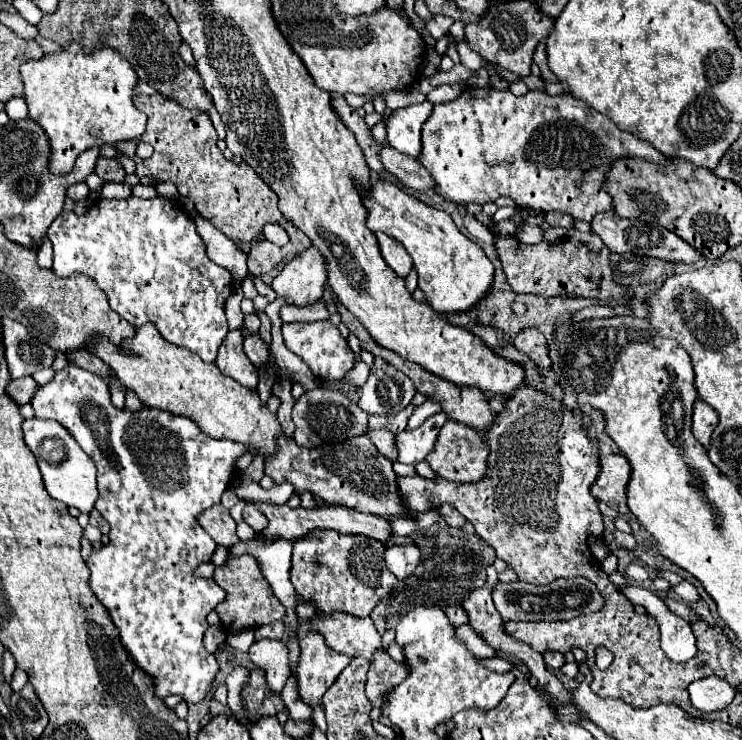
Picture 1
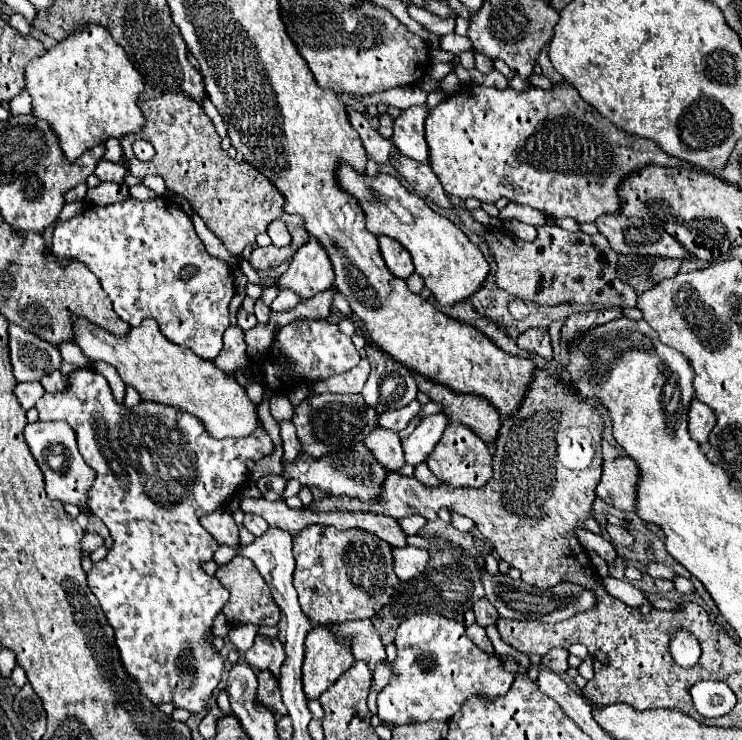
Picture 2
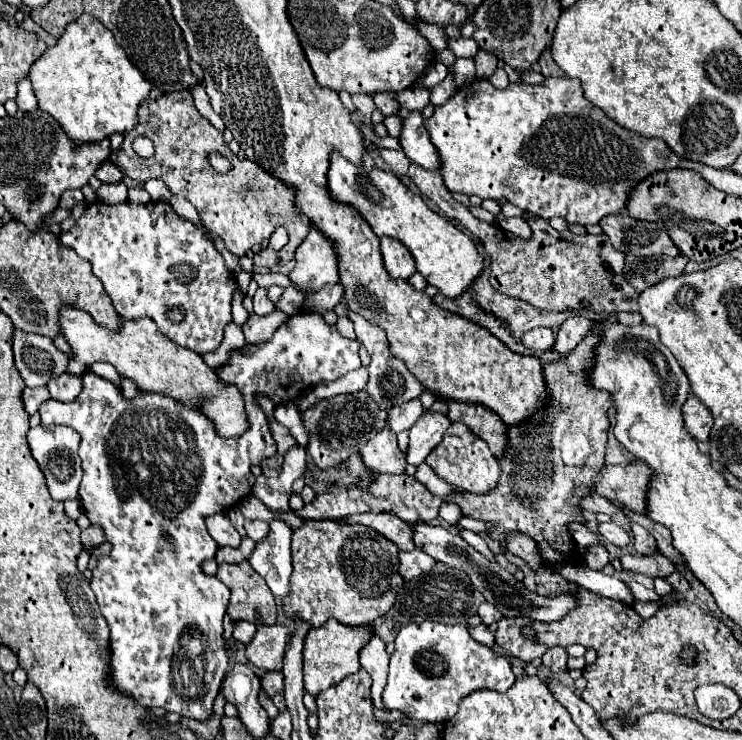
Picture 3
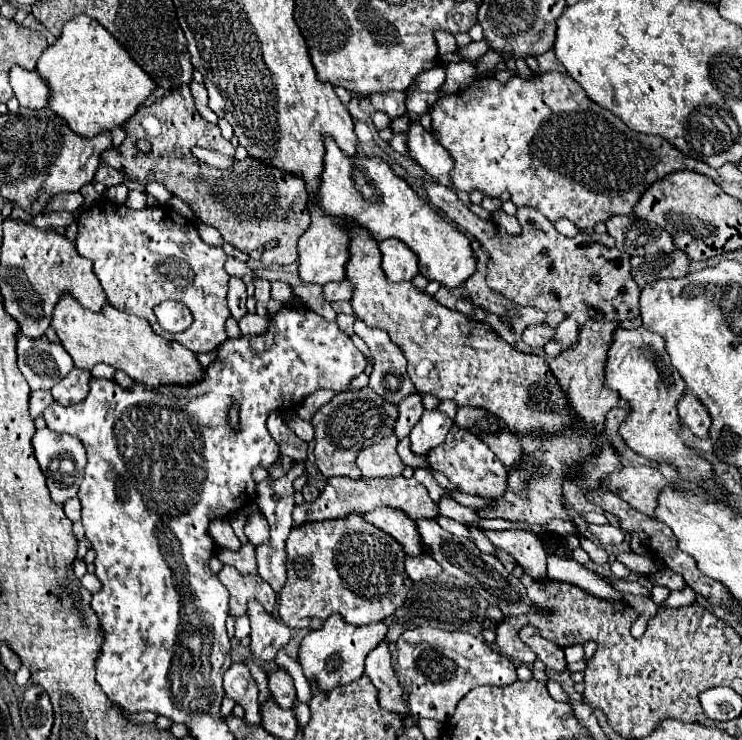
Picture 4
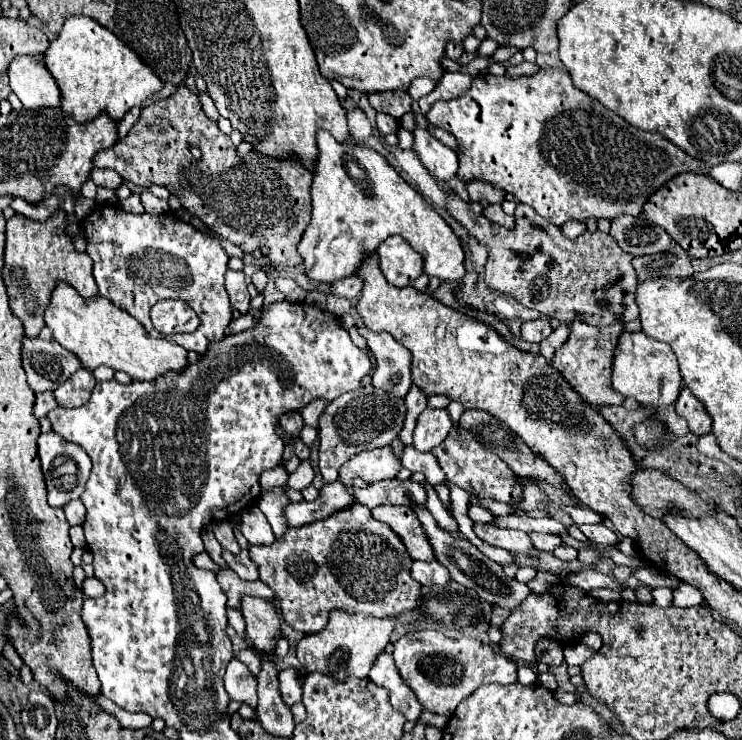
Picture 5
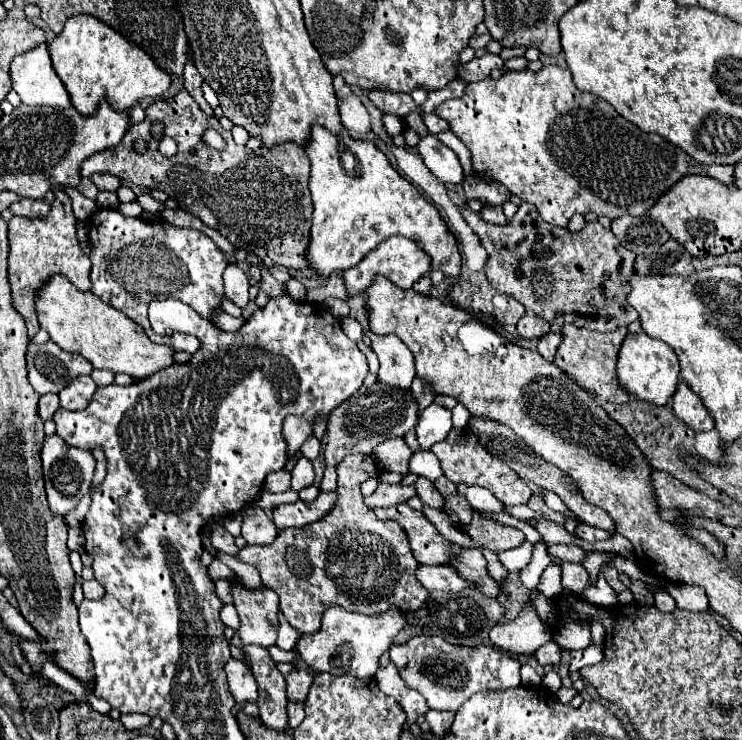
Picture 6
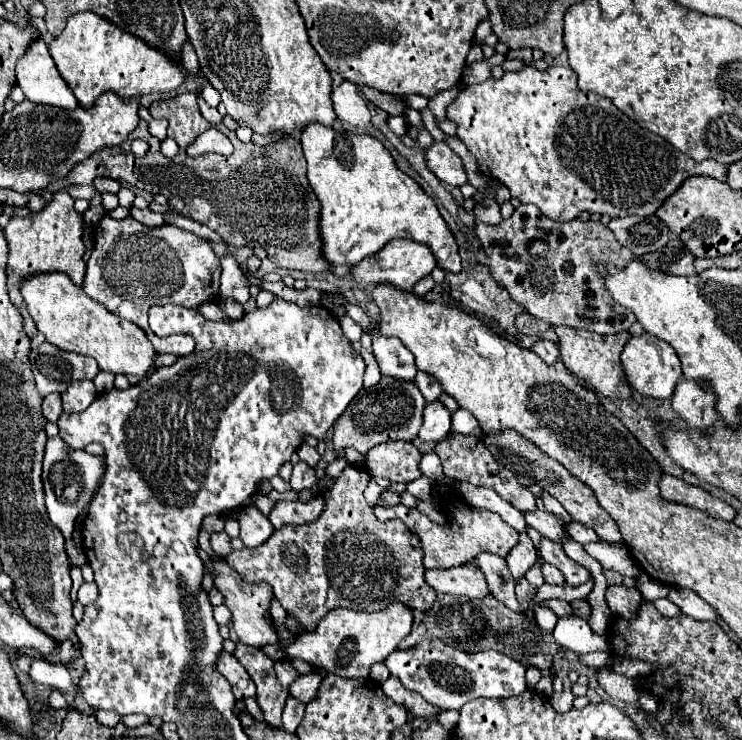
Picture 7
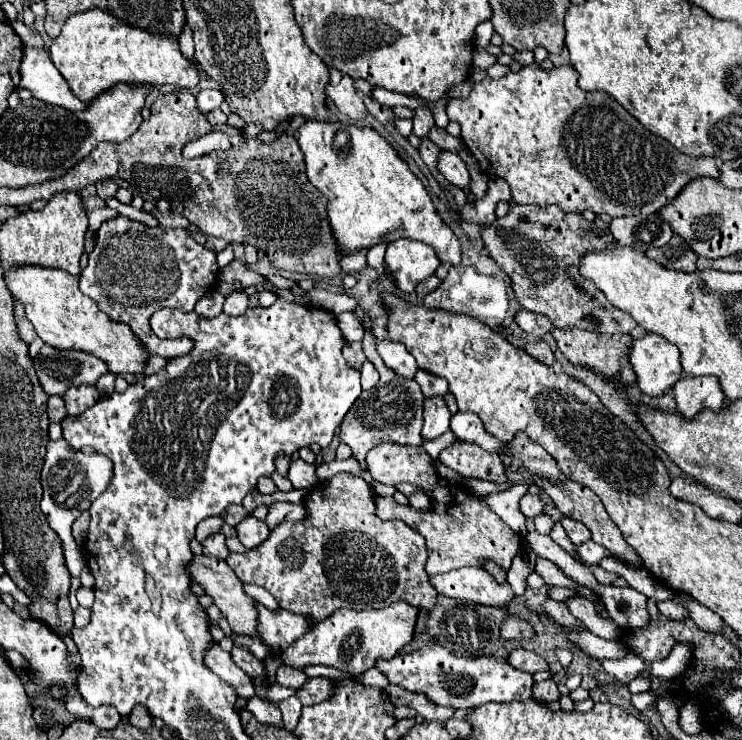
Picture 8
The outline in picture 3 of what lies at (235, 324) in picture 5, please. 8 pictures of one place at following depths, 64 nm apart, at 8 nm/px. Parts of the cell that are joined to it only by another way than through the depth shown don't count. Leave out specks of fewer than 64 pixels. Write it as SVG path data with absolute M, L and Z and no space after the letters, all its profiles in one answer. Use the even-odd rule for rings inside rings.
M274 310L274 312L268 314L268 316L250 314L248 322L242 324L246 342L258 344L258 342L262 342L262 340L268 340L268 338L274 334L274 330L278 328L278 324L282 324L282 320L286 320L286 314L284 314L282 310Z

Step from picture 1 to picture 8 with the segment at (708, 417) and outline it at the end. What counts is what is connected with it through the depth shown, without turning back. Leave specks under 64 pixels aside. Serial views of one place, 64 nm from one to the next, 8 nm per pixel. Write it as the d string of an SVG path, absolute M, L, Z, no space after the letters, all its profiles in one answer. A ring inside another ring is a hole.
M684 376L674 384L672 390L676 400L676 410L686 418L696 416L702 408L718 412L720 406L724 406L726 398L716 376L700 376L700 378Z

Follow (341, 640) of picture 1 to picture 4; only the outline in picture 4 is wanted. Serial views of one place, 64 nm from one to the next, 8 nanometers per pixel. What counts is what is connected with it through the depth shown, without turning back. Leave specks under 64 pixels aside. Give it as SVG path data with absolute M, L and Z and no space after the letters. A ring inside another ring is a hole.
M380 644L374 652L370 652L370 658L366 658L366 676L380 690L382 708L400 712L406 718L410 716L410 708L404 698L404 690L398 682L398 676L392 668L390 650L386 644Z

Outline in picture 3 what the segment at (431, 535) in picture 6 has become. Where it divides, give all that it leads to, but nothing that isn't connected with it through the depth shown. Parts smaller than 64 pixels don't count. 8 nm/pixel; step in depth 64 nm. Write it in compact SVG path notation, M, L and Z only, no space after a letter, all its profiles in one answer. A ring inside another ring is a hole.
M378 512L378 514L354 514L346 520L340 520L346 524L364 524L368 528L374 528L382 536L390 538L402 552L414 550L414 530L408 522L400 520L398 516L390 512Z

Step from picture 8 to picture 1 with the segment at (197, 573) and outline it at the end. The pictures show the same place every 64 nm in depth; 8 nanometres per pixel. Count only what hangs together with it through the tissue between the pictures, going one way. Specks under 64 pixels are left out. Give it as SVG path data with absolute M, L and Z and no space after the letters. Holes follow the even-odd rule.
M258 640L250 646L248 656L256 668L266 672L268 686L280 694L282 684L286 682L286 644L278 640Z

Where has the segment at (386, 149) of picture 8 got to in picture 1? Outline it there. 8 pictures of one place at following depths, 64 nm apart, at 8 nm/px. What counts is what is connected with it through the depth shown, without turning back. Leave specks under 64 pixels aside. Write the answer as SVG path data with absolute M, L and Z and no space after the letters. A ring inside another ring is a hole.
M376 180L370 188L360 192L364 206L368 210L366 224L372 232L384 232L398 240L414 260L414 270L418 272L418 286L426 294L428 304L438 312L464 312L474 302L478 302L492 284L494 266L482 252L478 244L468 240L452 218L442 212L426 206L418 198L406 194L388 180ZM310 246L274 278L272 288L278 296L286 296L296 306L306 306L322 298L328 282L328 270L322 254Z

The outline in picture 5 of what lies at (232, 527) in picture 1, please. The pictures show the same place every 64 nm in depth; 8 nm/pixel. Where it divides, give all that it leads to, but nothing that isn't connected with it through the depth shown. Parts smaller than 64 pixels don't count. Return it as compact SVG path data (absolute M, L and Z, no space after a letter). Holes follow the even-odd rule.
M226 520L214 524L214 536L222 544L224 550L230 550L232 554L238 554L240 552L240 546L238 546L238 542L234 538L234 532L232 532L232 528L230 528L230 524Z

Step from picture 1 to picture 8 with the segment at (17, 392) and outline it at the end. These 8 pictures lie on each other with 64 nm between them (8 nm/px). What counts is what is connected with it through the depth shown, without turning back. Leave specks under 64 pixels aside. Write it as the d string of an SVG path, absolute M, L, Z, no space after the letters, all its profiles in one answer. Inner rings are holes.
M58 396L48 398L48 416L52 422L62 422L62 418L66 418L66 408L64 408L62 398Z

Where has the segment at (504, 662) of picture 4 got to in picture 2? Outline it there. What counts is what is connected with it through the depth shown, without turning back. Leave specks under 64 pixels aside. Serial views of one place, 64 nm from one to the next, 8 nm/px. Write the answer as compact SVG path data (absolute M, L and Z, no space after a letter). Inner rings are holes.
M420 614L404 620L396 632L396 660L390 664L392 676L388 686L378 694L378 716L386 722L394 724L416 724L416 722L448 722L470 696L488 696L498 698L504 696L512 682L514 674L504 670L504 660L498 654L486 654L478 646L474 646L468 636L464 624L456 620L442 618L438 614Z

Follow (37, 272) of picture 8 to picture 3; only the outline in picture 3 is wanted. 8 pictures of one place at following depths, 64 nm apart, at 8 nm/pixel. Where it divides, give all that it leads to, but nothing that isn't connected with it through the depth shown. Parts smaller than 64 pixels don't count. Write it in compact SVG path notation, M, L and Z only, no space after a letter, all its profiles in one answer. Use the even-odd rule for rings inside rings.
M66 304L60 308L58 324L62 336L72 348L70 374L82 374L94 362L108 362L120 372L120 376L134 380L142 392L162 392L190 406L202 404L202 410L214 420L214 426L218 432L222 432L222 436L240 436L248 428L242 394L234 386L224 388L224 384L218 384L214 370L202 362L202 356L166 340L152 320L122 318L122 326L118 330L110 330L98 326L98 322L94 322L86 310Z

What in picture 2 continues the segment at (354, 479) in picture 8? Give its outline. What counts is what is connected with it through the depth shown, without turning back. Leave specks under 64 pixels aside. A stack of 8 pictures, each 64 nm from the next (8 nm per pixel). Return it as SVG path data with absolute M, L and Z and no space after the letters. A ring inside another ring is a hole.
M376 428L364 440L366 448L372 452L374 460L388 472L400 472L404 466L404 452L396 432L386 428ZM312 524L294 536L294 588L302 612L314 624L340 624L376 616L394 596L400 578L394 572L392 546L366 530L336 530Z

